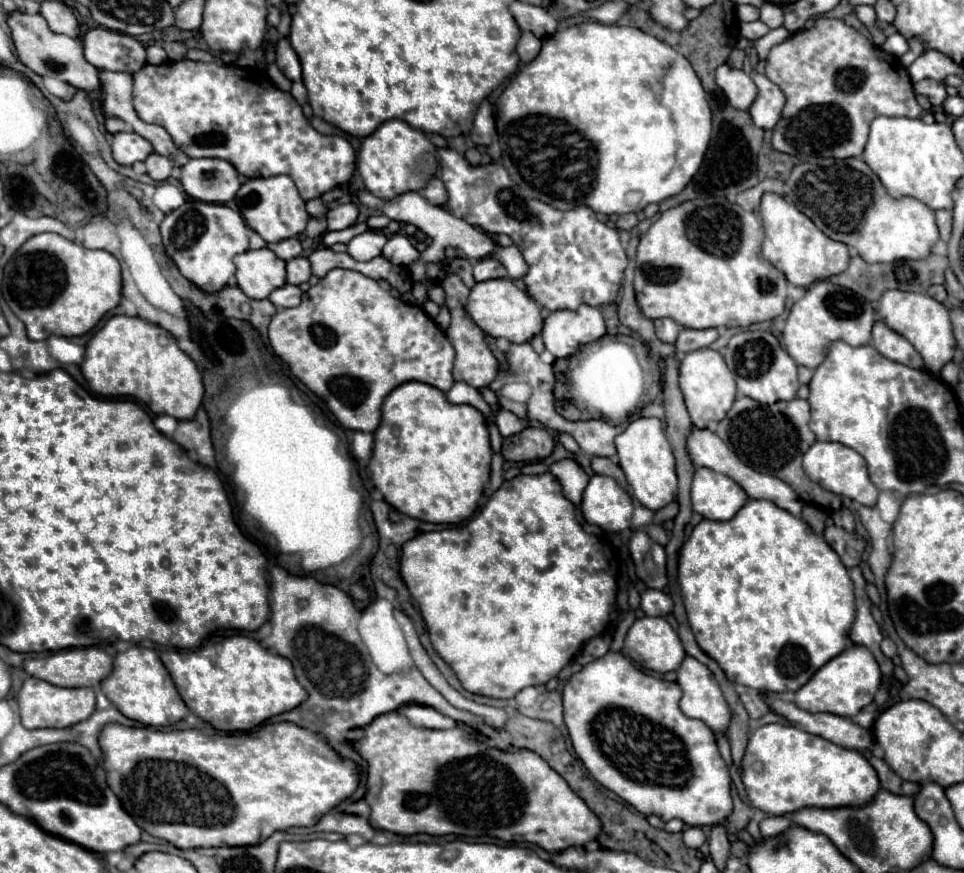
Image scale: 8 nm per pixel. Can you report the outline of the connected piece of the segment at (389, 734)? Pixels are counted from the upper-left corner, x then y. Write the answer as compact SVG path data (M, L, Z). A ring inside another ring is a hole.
M396 711L378 715L366 725L366 735L354 745L360 757L368 763L368 785L364 801L370 807L368 823L374 829L392 831L398 835L464 835L464 837L498 837L502 841L530 841L542 849L556 853L568 847L580 847L600 833L598 817L586 807L586 803L568 787L568 783L550 765L528 751L500 751L494 747L480 747L464 729L434 731L414 727L406 717ZM548 829L560 831L560 837L546 837Z

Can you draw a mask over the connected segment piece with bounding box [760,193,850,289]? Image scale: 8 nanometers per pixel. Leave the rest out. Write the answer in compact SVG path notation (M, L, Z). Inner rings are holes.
M764 193L760 203L760 215L766 231L762 255L772 265L776 265L776 269L780 269L792 285L806 289L816 281L824 281L832 275L840 275L842 271L846 271L850 263L848 247L826 237L804 213L800 213L794 205L786 203L782 197L774 193Z

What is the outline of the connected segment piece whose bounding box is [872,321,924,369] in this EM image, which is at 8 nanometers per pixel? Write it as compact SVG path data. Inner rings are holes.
M876 321L872 329L872 345L890 361L908 365L912 369L922 369L922 357L916 353L916 349L910 345L906 337L896 333L894 329L886 327L884 321Z

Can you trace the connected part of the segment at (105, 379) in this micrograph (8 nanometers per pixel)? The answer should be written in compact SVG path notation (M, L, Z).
M110 317L88 341L80 369L94 393L104 397L134 397L148 405L154 415L170 415L178 421L194 419L204 397L202 375L196 363L180 351L174 335L140 317Z

